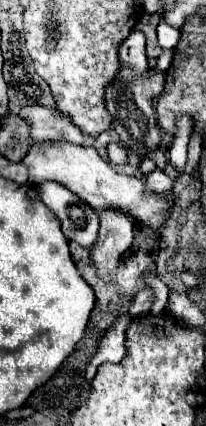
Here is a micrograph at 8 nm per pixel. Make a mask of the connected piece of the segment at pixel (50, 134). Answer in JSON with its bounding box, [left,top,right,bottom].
[18,106,85,145]

